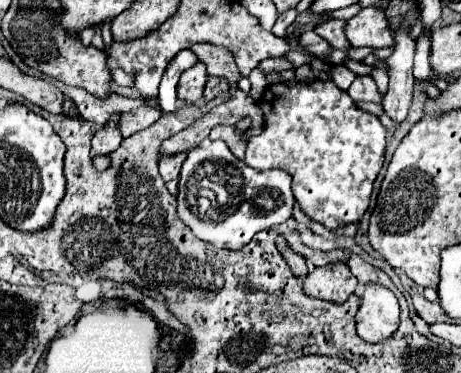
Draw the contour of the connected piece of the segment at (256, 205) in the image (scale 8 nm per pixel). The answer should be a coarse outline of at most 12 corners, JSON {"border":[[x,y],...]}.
{"border":[[221,140],[183,162],[177,214],[239,250],[289,220],[287,172]]}

